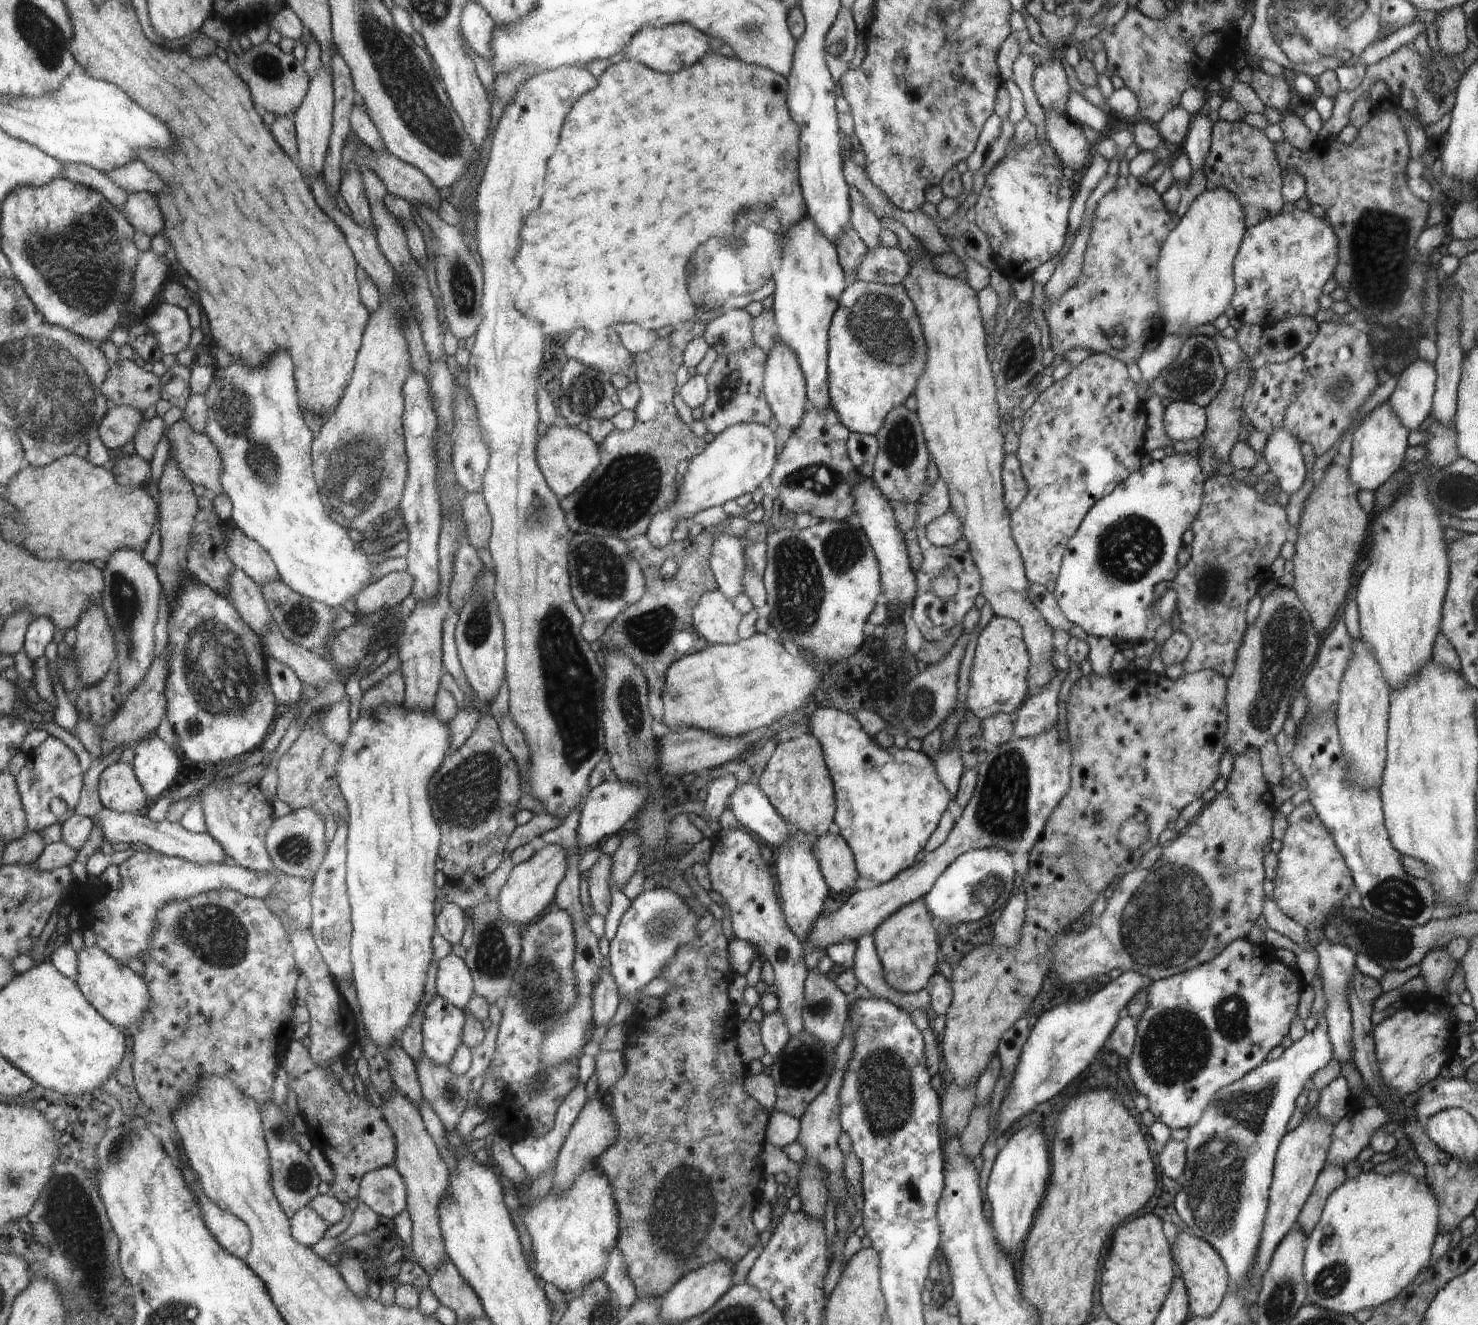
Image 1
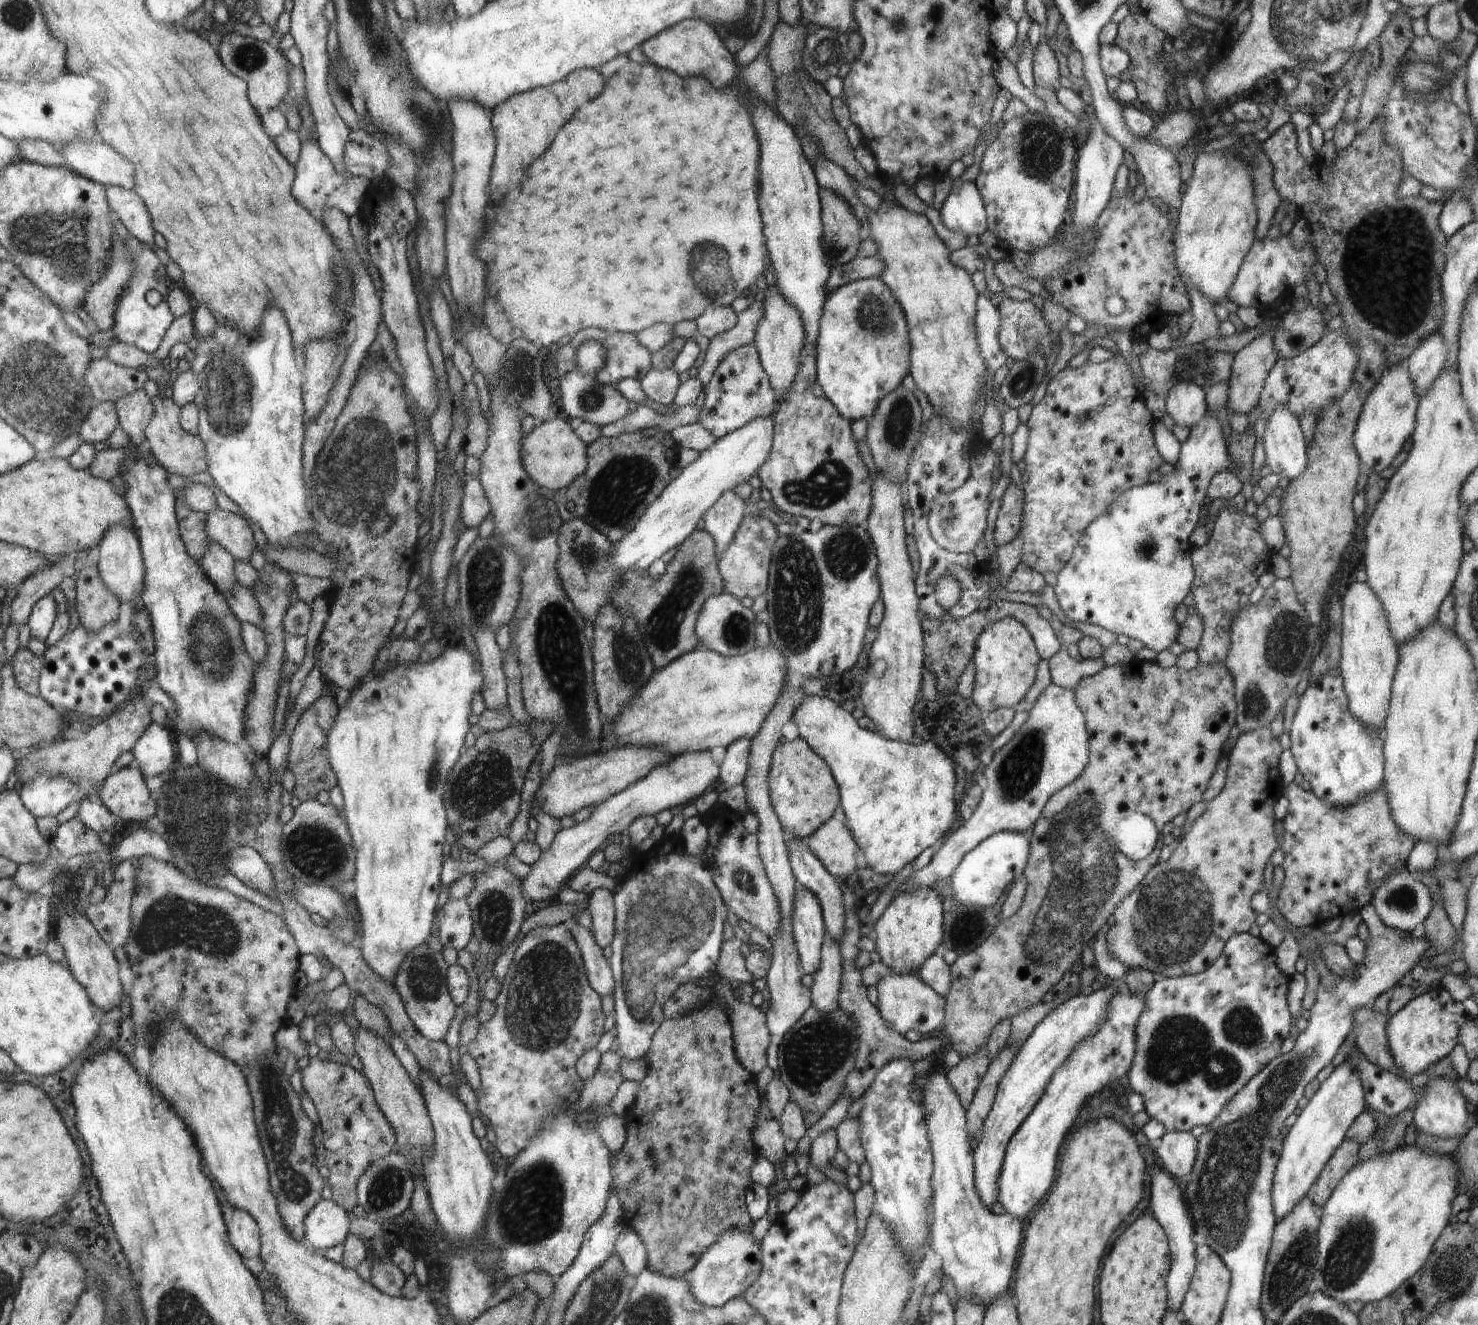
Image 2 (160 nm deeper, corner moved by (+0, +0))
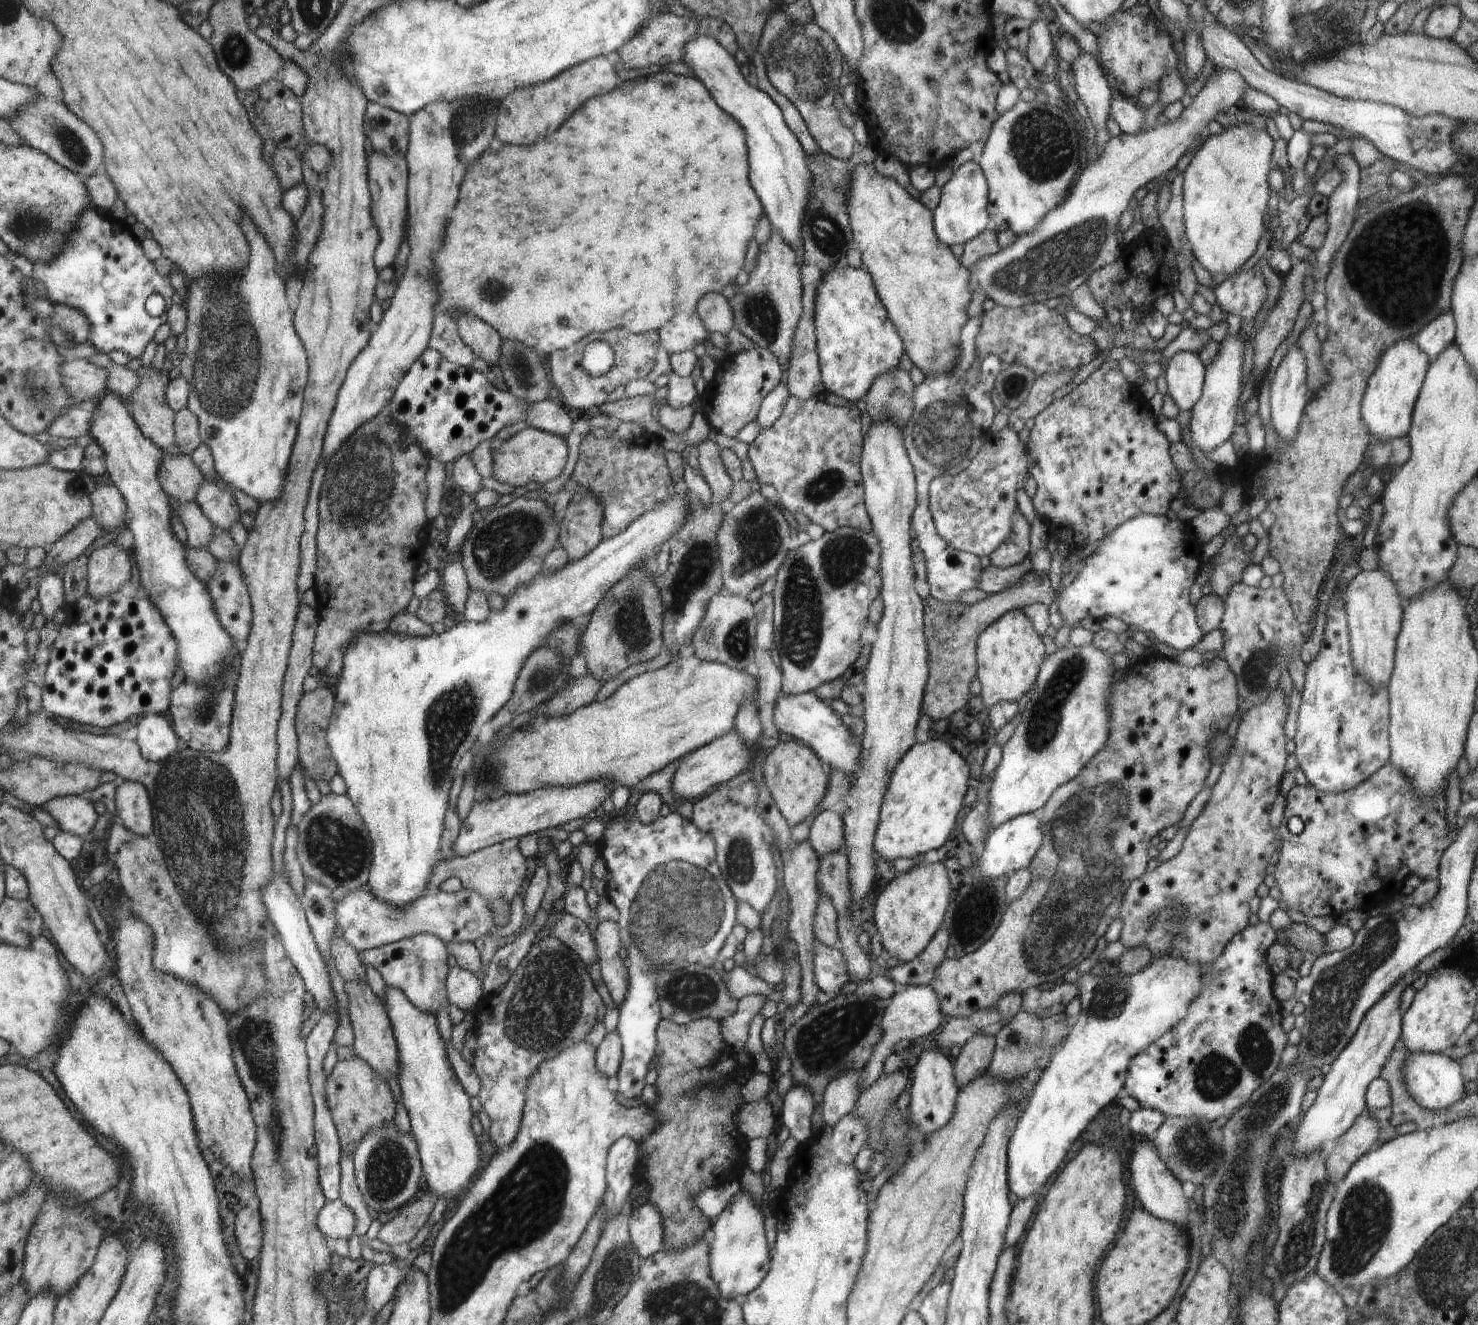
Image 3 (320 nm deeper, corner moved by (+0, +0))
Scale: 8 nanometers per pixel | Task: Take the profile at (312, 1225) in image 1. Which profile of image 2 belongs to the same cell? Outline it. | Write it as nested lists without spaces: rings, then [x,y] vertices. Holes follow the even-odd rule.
[[[322,1200],[305,1220],[305,1237],[314,1248],[329,1249],[349,1236],[348,1213],[332,1200]]]

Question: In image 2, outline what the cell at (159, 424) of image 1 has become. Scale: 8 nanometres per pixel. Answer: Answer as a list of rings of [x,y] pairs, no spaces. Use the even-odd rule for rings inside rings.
[[[146,390],[134,392],[118,403],[121,428],[128,434],[136,447],[148,444],[148,426],[156,416],[154,399],[146,394]]]

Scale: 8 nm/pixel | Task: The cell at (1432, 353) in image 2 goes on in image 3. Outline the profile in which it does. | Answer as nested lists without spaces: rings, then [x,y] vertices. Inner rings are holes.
[[[1451,309],[1442,311],[1440,315],[1434,318],[1433,321],[1426,323],[1414,336],[1414,340],[1420,347],[1422,352],[1425,352],[1429,356],[1429,362],[1431,363],[1444,349],[1450,344],[1455,342],[1455,318]]]

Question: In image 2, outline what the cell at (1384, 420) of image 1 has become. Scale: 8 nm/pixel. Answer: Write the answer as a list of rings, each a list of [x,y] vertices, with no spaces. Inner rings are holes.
[[[1405,361],[1390,366],[1366,398],[1353,435],[1354,450],[1366,469],[1380,474],[1392,466],[1396,456],[1403,450],[1404,442],[1414,433],[1418,404],[1418,394]]]

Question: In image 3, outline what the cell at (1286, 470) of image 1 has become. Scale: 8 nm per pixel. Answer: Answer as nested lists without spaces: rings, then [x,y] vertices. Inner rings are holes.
[[[1293,343],[1282,358],[1280,365],[1272,378],[1270,390],[1270,416],[1278,439],[1288,439],[1289,444],[1295,439],[1304,407],[1308,402],[1308,387],[1306,385],[1306,357],[1302,349]]]

